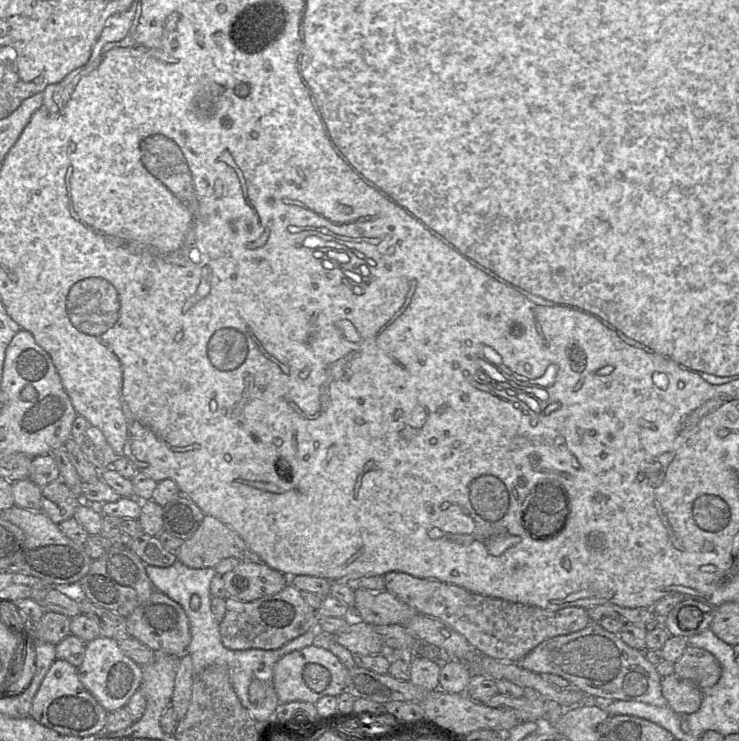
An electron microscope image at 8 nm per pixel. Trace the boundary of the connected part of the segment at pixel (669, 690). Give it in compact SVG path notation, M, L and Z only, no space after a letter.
M671 674L662 677L661 688L662 695L675 712L692 714L699 710L703 693L693 682Z

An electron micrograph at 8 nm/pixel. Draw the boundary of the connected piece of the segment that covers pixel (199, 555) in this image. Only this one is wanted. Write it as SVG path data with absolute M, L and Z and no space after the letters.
M205 515L191 538L175 552L177 560L194 568L214 568L220 561L234 557L240 561L256 559L245 541L218 519Z

